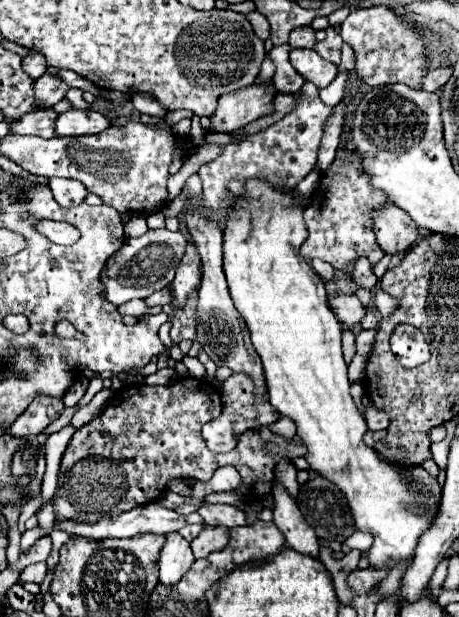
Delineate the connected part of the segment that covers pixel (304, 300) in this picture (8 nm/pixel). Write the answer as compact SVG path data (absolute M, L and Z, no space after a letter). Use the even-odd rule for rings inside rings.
M247 180L243 186L245 194L233 202L223 228L223 270L235 308L245 318L253 346L263 360L269 402L281 416L295 420L297 436L301 436L309 450L307 460L311 470L331 480L345 494L357 530L373 534L375 542L369 550L369 564L381 568L389 562L397 562L389 570L387 580L377 586L383 598L393 596L401 590L401 578L413 560L419 536L431 526L431 520L437 514L441 486L421 466L413 470L399 464L393 466L391 462L381 460L373 448L363 444L367 428L349 394L347 364L341 354L341 324L327 306L323 280L299 254L299 248L307 238L303 210L309 206L309 198L295 190L281 192L281 188L271 188L265 180ZM413 504L423 506L423 514L413 514Z

